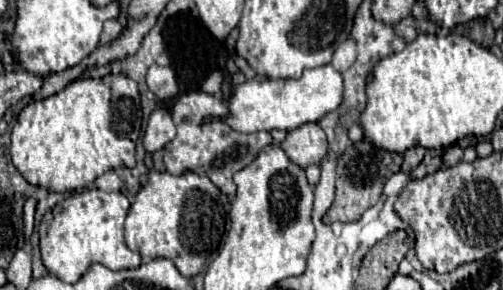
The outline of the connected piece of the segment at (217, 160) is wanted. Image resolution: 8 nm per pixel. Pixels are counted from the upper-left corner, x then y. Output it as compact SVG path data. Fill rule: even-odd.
M205 92L179 94L173 106L173 122L177 128L177 136L163 150L167 172L175 176L181 176L185 172L197 172L201 176L207 176L223 194L233 196L235 194L233 174L249 166L265 146L273 144L273 138L269 132L255 132L255 134L237 132L225 122L225 118L229 116L231 116L229 108L219 96L211 96ZM205 118L215 118L215 120L205 122Z

